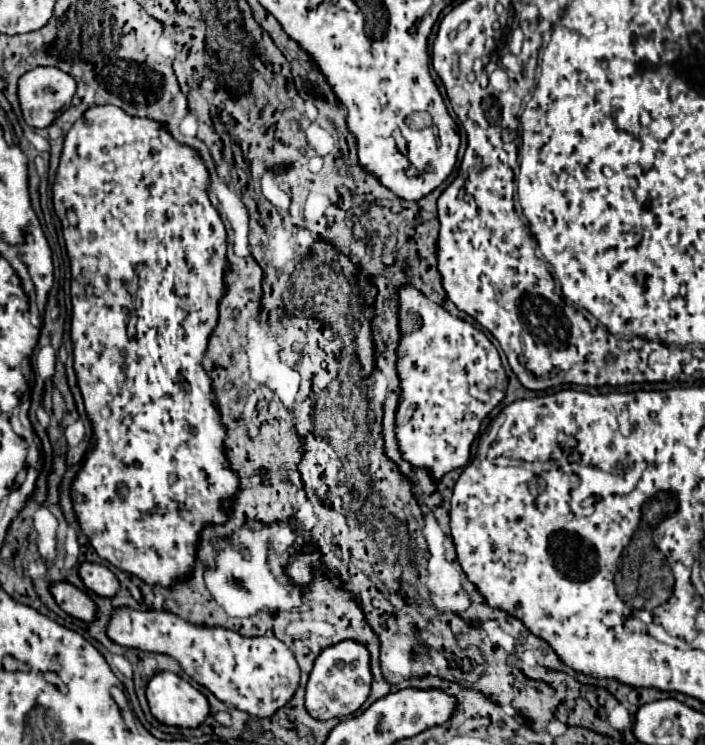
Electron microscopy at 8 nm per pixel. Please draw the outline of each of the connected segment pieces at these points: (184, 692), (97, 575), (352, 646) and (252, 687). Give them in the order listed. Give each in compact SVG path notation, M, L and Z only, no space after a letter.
M156 673L146 689L152 715L164 725L198 727L210 715L208 699L176 673Z
M82 563L80 577L84 585L100 597L114 597L114 593L120 587L116 575L108 567L98 565L98 563Z
M344 639L340 643L334 643L322 649L314 661L306 685L306 703L304 703L306 711L318 721L328 721L334 717L344 719L354 711L358 711L360 705L366 701L366 697L370 695L370 683L372 683L370 653L366 645L354 639Z
M116 609L108 625L108 637L120 645L136 647L142 651L162 653L174 657L182 669L200 685L208 687L220 701L246 711L254 717L272 717L280 707L290 703L300 681L300 669L294 653L276 637L242 637L236 631L222 627L198 627L168 611L136 611L136 609Z

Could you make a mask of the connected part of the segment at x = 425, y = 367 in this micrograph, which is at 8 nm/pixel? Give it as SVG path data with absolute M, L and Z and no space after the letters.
M410 285L400 289L400 315L410 315L410 321L400 325L402 341L398 347L398 373L402 383L402 401L396 413L396 435L404 459L414 467L430 469L434 479L440 479L444 473L468 463L470 447L480 431L482 421L506 395L508 375L502 367L498 349L480 329L450 315L446 309L426 299Z

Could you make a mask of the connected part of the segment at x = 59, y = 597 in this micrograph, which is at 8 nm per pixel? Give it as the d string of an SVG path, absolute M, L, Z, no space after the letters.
M54 583L52 585L52 595L56 597L56 603L72 617L80 621L94 621L96 619L96 603L90 599L88 593L80 591L72 583Z

